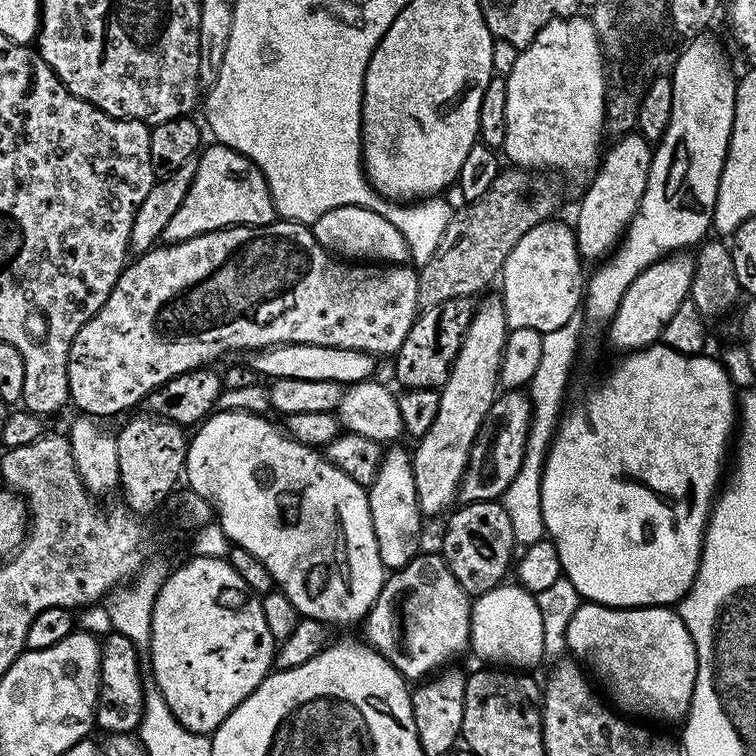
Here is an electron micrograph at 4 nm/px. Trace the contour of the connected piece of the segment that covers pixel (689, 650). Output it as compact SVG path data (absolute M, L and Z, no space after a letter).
M581 602L566 628L565 642L567 651L585 669L593 668L600 675L601 682L612 691L617 704L615 707L621 713L632 718L653 716L656 720L677 720L677 722L687 717L698 674L698 658L694 638L690 638L690 630L686 630L679 611L668 606L607 608L605 604Z

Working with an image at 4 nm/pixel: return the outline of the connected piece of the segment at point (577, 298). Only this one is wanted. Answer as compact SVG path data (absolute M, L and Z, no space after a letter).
M556 218L543 220L538 226L531 227L503 263L500 297L510 330L532 329L546 334L562 328L581 307L586 280L582 274L584 264L577 249L575 229L569 223L558 221Z

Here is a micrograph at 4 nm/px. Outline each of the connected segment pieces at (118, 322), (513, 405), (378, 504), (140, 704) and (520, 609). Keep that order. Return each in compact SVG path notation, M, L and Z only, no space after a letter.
M277 218L266 226L251 228L242 226L236 228L219 228L206 234L198 234L194 238L164 242L148 252L141 252L125 267L124 273L118 278L114 290L110 290L110 298L78 330L74 342L70 346L68 359L68 398L71 407L76 407L77 413L93 418L116 416L119 412L131 413L135 404L143 405L148 395L156 388L161 388L170 378L193 368L203 368L211 365L211 360L224 356L227 352L247 353L249 350L273 348L276 344L313 344L314 346L346 346L346 350L362 350L371 352L377 358L395 357L396 351L406 342L406 334L410 334L412 323L416 320L420 308L420 291L418 290L419 271L415 267L408 268L403 264L382 264L379 262L345 262L337 258L316 241L311 227L300 224L296 220Z
M504 390L497 395L495 402L484 419L484 425L478 430L474 442L470 446L470 454L466 468L460 479L458 500L460 504L470 502L486 502L500 500L504 491L514 481L525 460L528 428L531 426L532 406L529 397L520 390Z
M392 446L385 451L378 466L374 482L366 489L370 518L374 522L374 534L378 538L378 558L382 558L385 570L395 570L406 566L414 557L421 555L420 520L422 513L416 497L412 457L409 449Z
M112 632L108 637L103 637L100 650L100 689L98 690L98 702L96 703L95 727L101 728L104 734L132 734L139 729L142 710L144 709L144 681L140 676L142 666L138 662L138 654L134 650L134 642L122 634Z
M506 582L494 590L477 597L472 603L471 634L469 647L482 662L499 664L518 670L540 664L543 661L542 617L536 597L512 582Z

